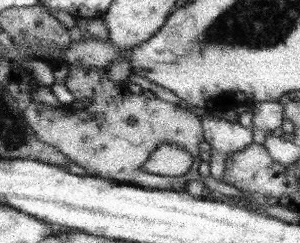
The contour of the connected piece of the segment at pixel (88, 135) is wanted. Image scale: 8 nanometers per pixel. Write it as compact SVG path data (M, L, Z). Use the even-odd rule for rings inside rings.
M68 65L69 72L64 80L69 92L73 94L76 101L84 98L92 99L85 109L55 108L55 105L30 102L22 106L22 119L27 121L29 127L35 132L41 142L51 145L59 153L63 153L71 162L86 169L86 173L97 178L107 179L119 184L133 184L149 189L177 190L186 189L191 181L200 180L199 165L201 154L199 144L204 141L202 121L195 114L187 111L184 105L177 105L161 100L160 98L147 98L142 94L132 93L123 83L112 82L108 71L99 71L91 67L81 65ZM171 143L185 149L193 157L193 165L188 173L179 176L157 176L146 173L143 164L149 159L151 153L161 144Z

